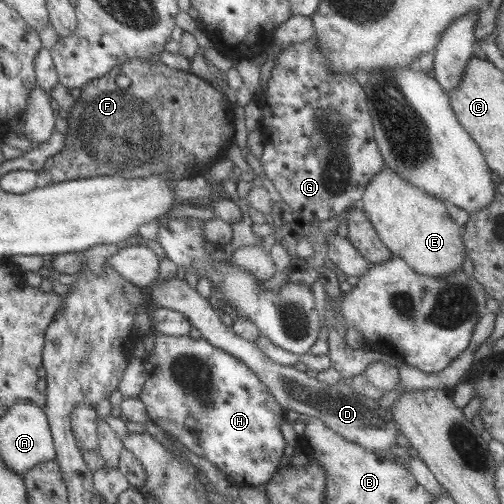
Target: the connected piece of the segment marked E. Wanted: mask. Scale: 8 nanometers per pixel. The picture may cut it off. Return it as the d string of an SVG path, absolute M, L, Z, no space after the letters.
M383 164L365 185L360 209L366 214L383 246L389 249L392 256L407 262L415 273L443 277L461 269L465 256L461 226L450 219L447 203L403 181L387 165Z

